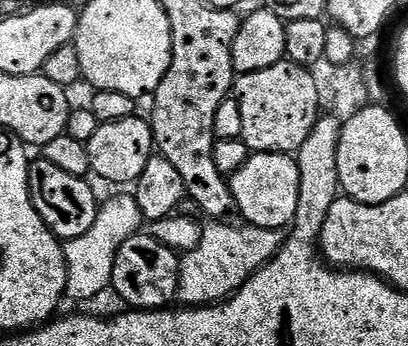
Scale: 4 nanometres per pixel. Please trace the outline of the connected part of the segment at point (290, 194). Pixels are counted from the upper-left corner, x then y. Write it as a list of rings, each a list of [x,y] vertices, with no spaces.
[[[252,153],[246,163],[230,179],[232,194],[236,200],[236,208],[239,216],[244,216],[243,220],[249,225],[257,225],[263,229],[287,230],[296,218],[298,203],[300,202],[300,186],[302,184],[302,174],[300,172],[300,162],[295,156],[287,153]]]

